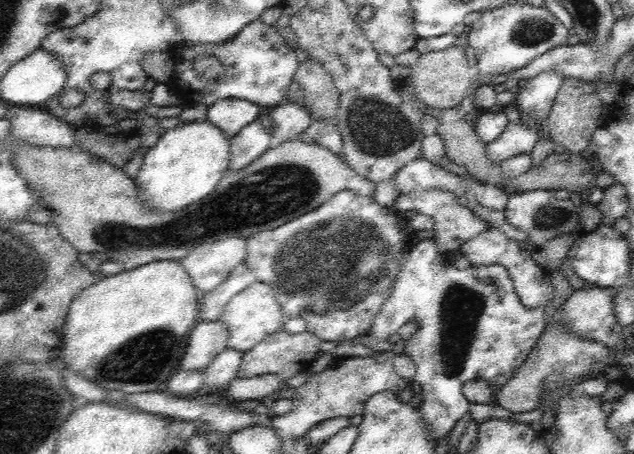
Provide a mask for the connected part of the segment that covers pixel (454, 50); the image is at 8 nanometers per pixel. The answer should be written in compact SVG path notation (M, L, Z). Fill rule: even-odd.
M450 46L440 52L426 52L421 54L420 60L413 67L413 86L417 100L432 108L454 108L462 102L467 91L474 86L478 71L470 67L465 54L466 49L460 46Z

